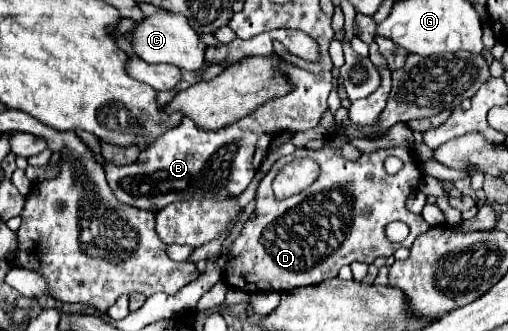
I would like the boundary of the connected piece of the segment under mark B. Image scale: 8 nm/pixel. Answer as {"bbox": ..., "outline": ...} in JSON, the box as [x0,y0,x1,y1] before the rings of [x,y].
{"bbox":[106,62,332,212],"outline":[[[282,62],[280,70],[294,84],[294,90],[260,106],[254,114],[216,132],[202,132],[190,118],[184,118],[180,128],[170,130],[164,134],[164,138],[158,138],[156,144],[140,152],[136,164],[120,168],[112,166],[112,162],[106,162],[106,178],[116,198],[124,204],[158,212],[170,202],[184,198],[226,198],[228,194],[242,194],[260,168],[270,148],[270,140],[278,132],[310,130],[318,126],[320,118],[328,110],[326,98],[332,92],[330,72],[312,74],[288,62]]]}

